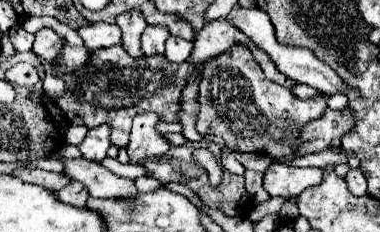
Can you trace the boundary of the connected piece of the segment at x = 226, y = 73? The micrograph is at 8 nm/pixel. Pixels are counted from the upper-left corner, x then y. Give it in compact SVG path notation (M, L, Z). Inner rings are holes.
M239 44L205 64L197 98L197 130L201 134L213 134L223 138L227 146L237 152L261 152L273 160L295 160L299 140L291 136L291 132L299 130L315 118L321 118L327 110L327 98L327 94L319 94L307 100L293 96L289 88L271 82L251 56L249 48ZM287 118L289 136L285 132Z

